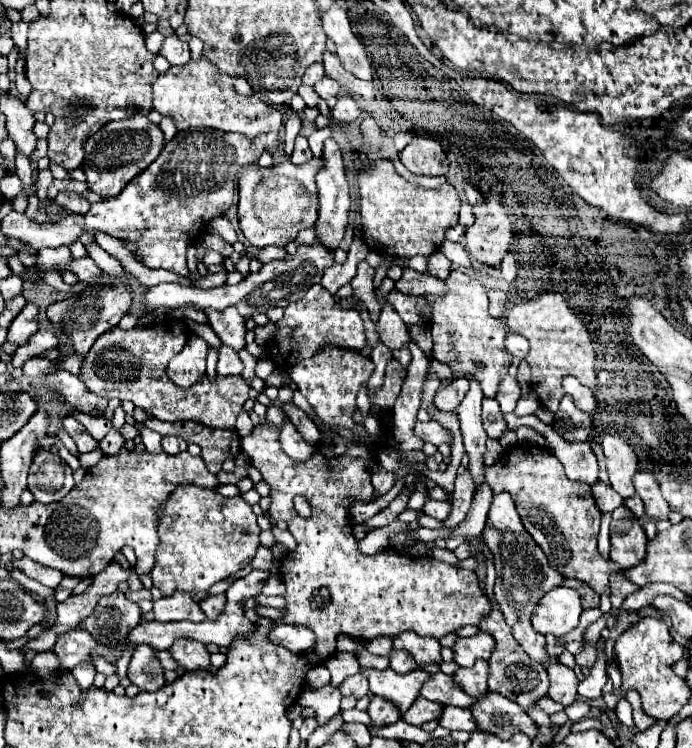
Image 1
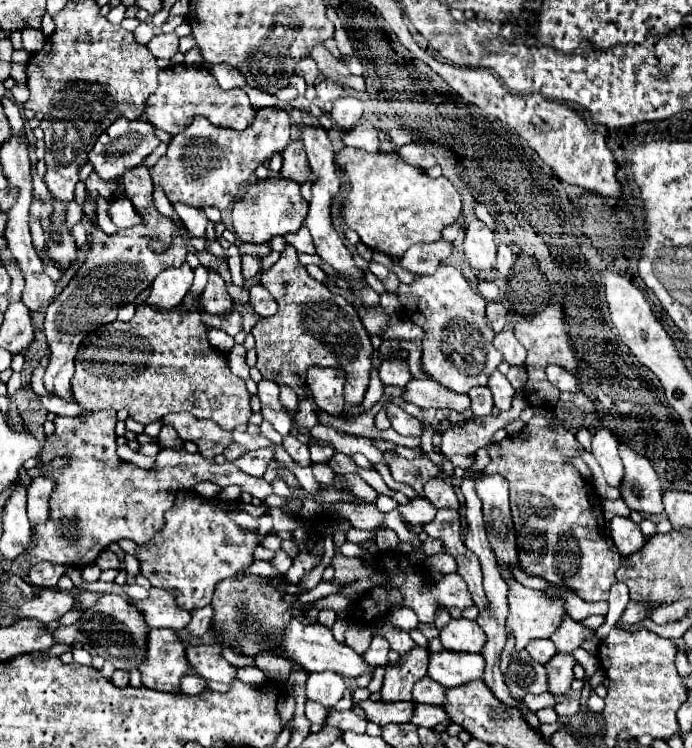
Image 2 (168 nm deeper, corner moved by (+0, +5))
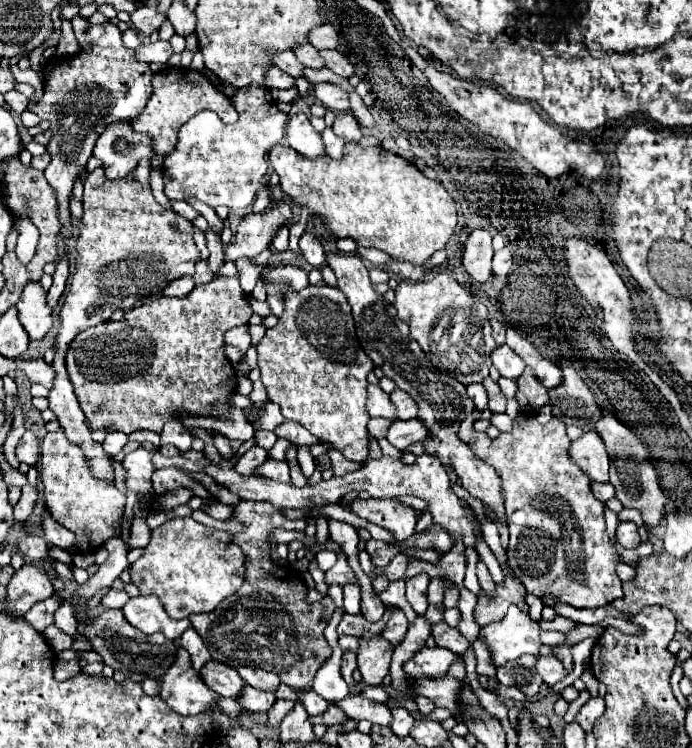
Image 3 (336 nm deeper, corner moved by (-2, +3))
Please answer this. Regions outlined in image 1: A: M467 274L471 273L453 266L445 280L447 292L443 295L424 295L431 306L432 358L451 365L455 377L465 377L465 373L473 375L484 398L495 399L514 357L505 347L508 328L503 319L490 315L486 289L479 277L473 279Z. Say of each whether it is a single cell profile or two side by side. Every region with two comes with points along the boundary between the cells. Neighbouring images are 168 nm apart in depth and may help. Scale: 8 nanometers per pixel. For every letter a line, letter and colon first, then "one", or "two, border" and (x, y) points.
A: one

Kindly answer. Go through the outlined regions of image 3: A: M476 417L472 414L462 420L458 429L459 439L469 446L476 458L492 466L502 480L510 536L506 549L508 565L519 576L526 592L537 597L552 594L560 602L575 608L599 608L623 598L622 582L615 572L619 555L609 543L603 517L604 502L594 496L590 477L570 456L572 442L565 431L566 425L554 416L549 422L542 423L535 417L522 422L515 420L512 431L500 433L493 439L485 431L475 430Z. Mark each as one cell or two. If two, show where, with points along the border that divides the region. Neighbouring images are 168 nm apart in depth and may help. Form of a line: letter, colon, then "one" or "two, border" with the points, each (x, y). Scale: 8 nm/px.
A: one

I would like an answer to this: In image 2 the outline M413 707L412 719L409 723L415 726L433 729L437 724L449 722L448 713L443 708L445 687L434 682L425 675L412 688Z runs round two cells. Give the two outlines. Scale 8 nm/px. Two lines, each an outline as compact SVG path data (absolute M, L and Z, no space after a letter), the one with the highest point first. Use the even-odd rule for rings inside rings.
M425 675L412 688L412 701L414 703L443 705L445 701L445 687L434 682L429 676Z
M421 703L415 704L413 707L412 719L409 719L409 723L427 729L433 729L437 724L446 722L449 722L449 718L443 705Z

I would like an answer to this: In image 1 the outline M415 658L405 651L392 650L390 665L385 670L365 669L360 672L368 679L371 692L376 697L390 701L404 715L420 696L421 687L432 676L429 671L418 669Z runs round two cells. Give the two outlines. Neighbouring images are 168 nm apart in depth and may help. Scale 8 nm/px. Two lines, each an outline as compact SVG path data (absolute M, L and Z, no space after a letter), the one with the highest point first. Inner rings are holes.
M392 650L392 653L390 653L389 668L393 669L395 673L405 675L416 671L418 667L419 664L410 653L401 650Z
M360 667L360 672L367 677L370 691L376 697L393 703L401 715L404 715L413 705L420 696L421 687L432 676L429 671L423 671L423 669L417 669L405 675L395 673L391 668L368 670Z

